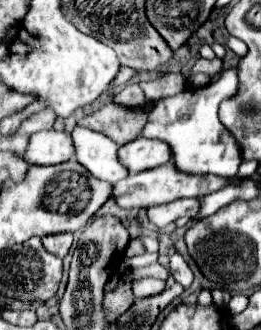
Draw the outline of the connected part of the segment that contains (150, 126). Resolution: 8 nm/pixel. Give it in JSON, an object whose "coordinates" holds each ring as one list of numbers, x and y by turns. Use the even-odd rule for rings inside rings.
{"coordinates":[[223,68,217,80,209,82,207,86,201,88,187,86,183,92,175,96,155,100,149,110,149,118,141,136,157,138,169,144,171,162,185,174,195,174,195,176,215,174,223,178,237,176,237,168,241,164,241,148,217,116,221,100,231,98,237,92,237,84,239,84,237,68]]}

